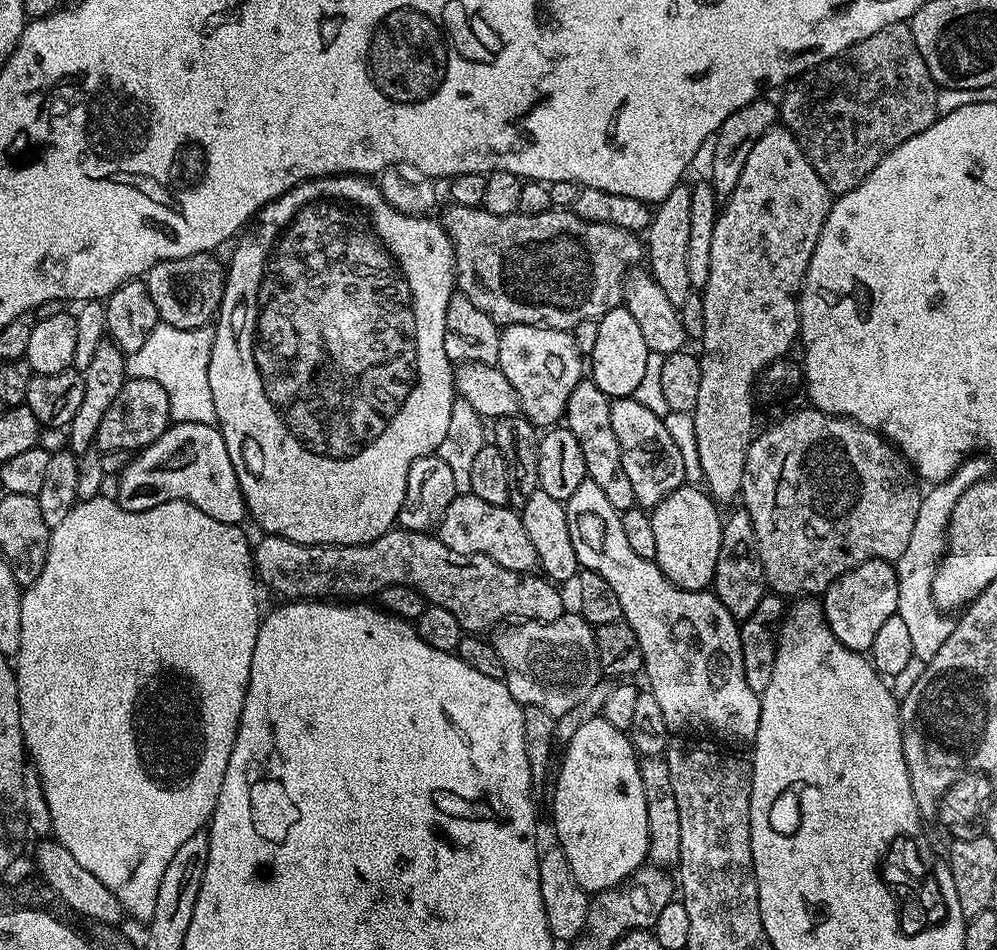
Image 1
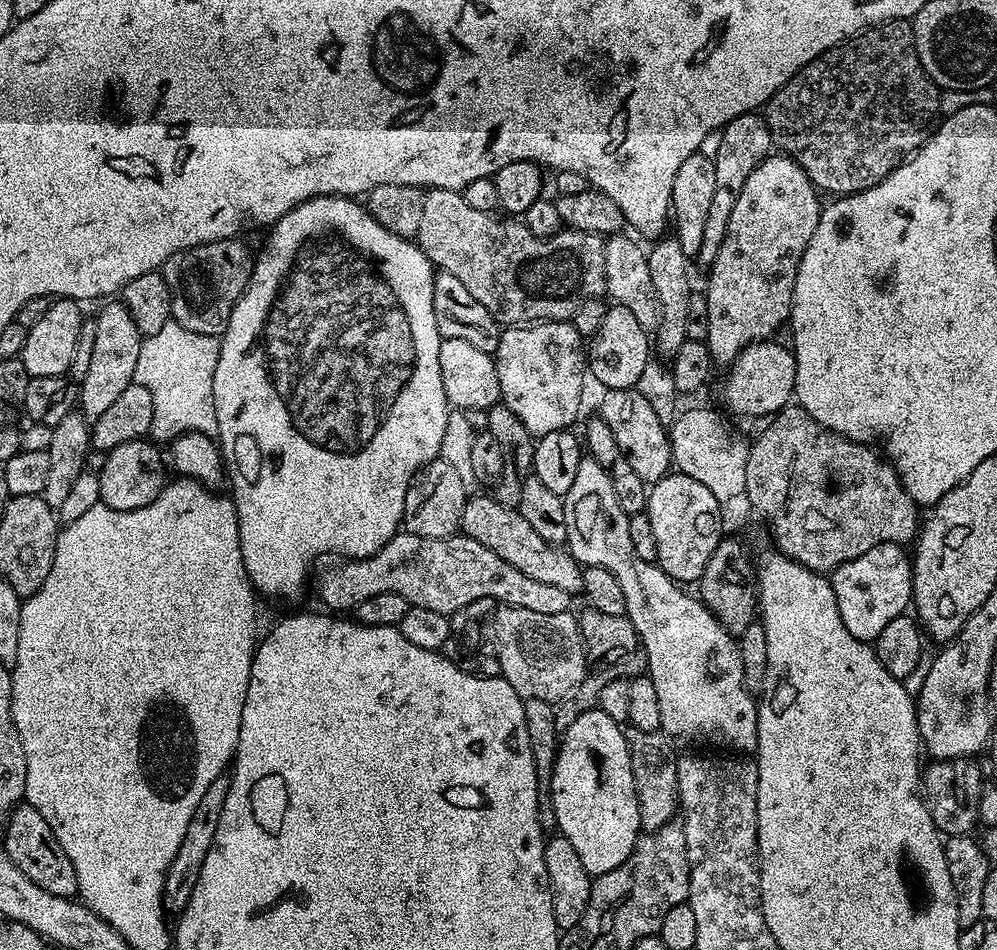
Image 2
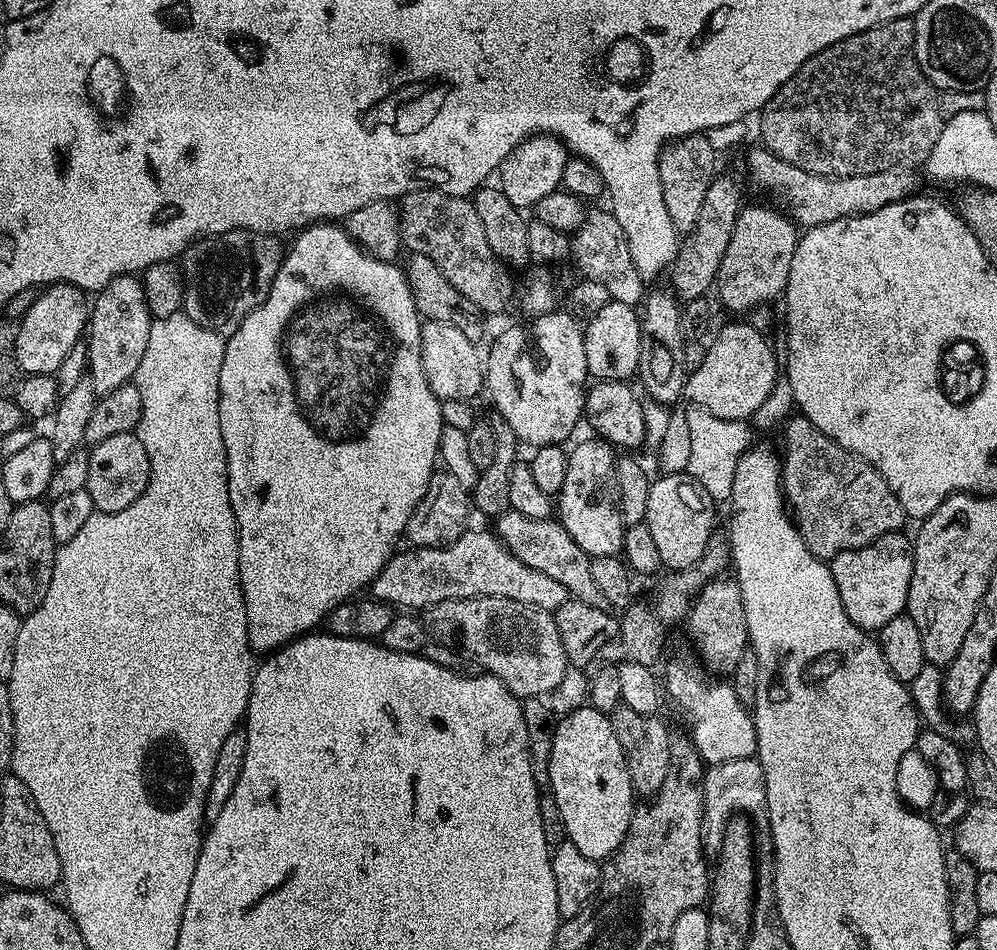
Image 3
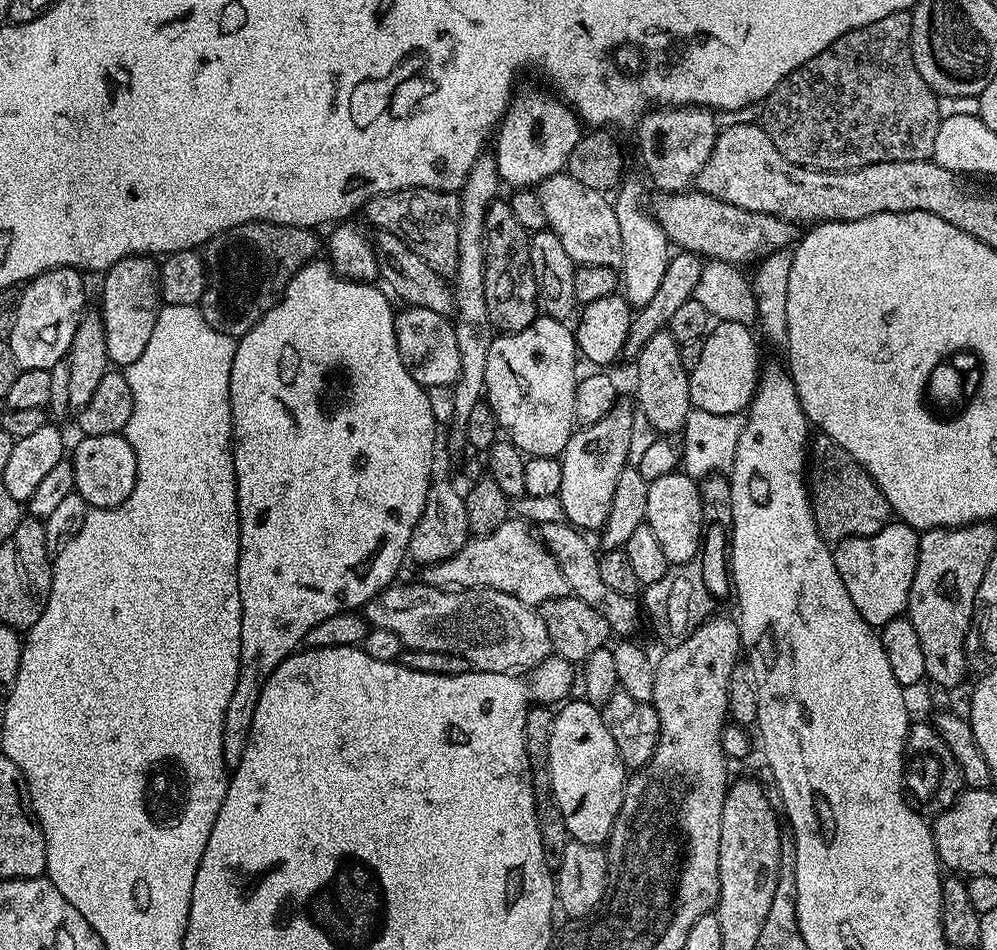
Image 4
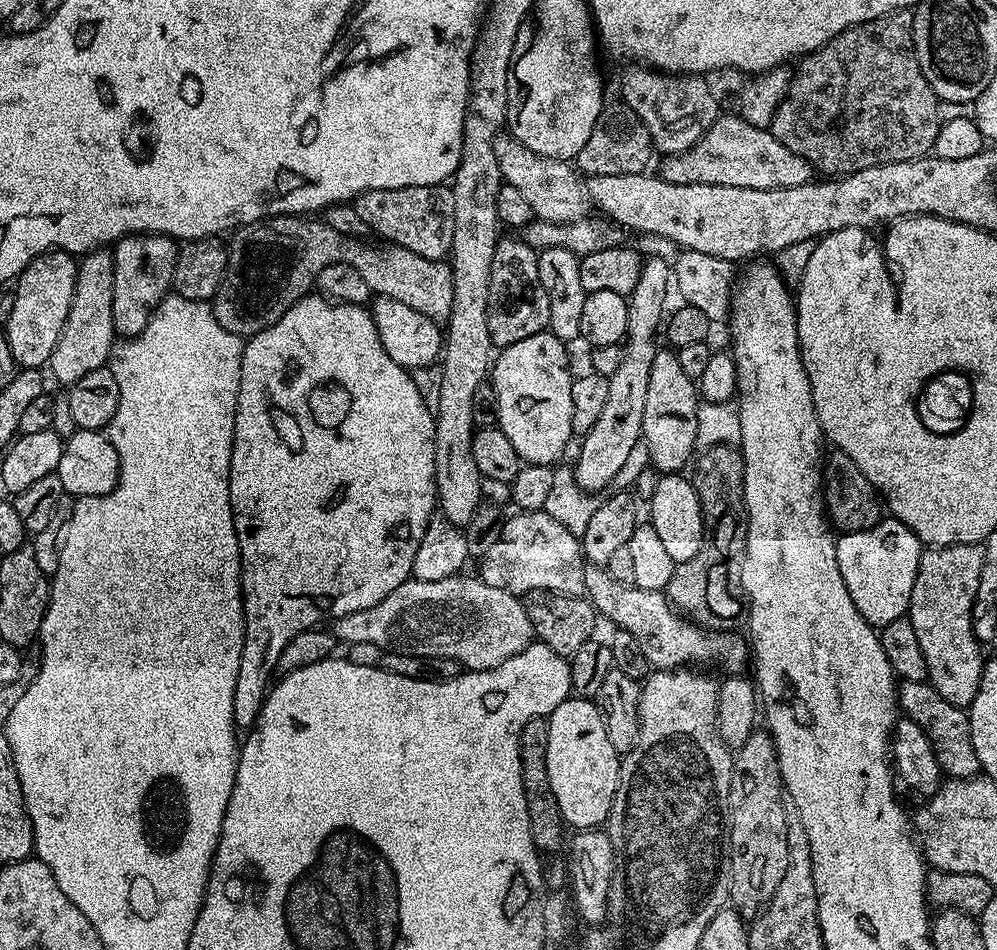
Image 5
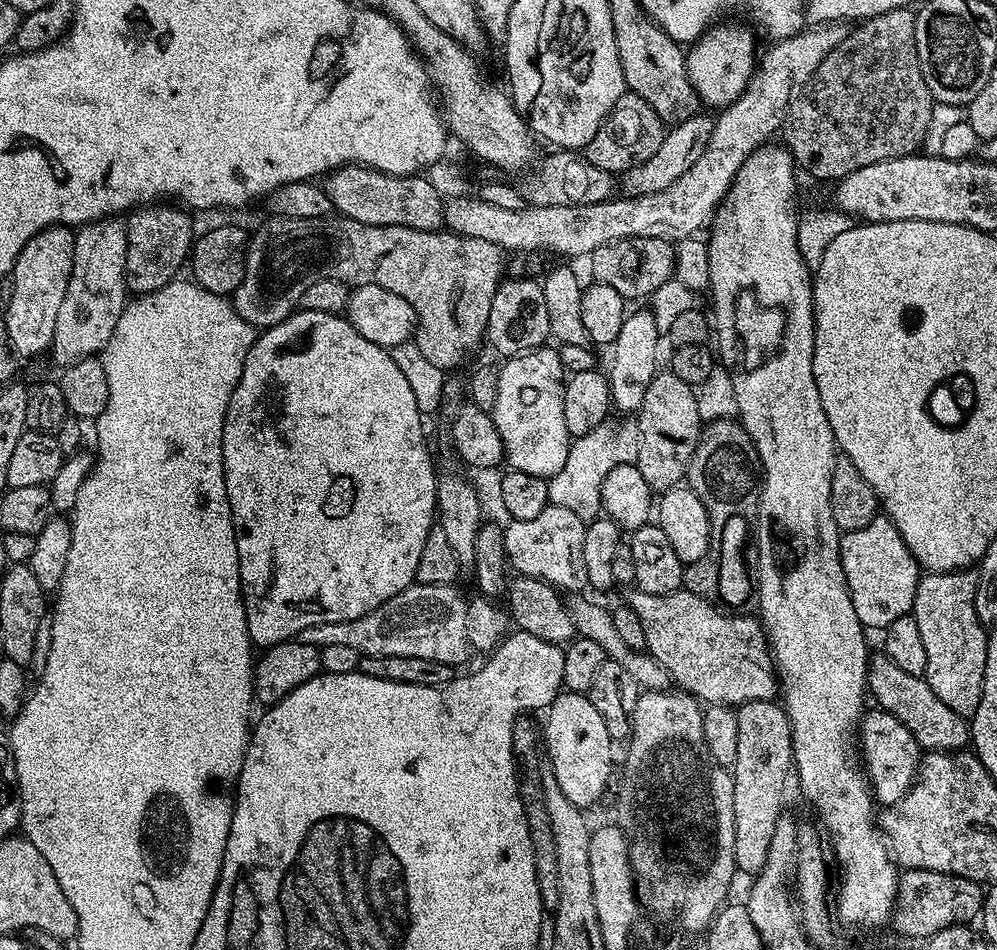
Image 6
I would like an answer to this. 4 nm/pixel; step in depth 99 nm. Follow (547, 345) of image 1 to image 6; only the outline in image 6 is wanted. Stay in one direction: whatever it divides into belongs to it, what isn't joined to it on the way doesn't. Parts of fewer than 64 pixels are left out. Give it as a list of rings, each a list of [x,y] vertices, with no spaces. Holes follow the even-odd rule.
[[[555,347],[535,348],[533,352],[524,352],[503,361],[498,371],[498,402],[494,402],[494,410],[490,413],[494,426],[498,426],[498,434],[502,438],[504,459],[509,469],[522,474],[534,474],[545,478],[552,477],[562,470],[566,463],[570,437],[566,430],[566,418],[562,418],[562,398],[566,373],[560,353]]]

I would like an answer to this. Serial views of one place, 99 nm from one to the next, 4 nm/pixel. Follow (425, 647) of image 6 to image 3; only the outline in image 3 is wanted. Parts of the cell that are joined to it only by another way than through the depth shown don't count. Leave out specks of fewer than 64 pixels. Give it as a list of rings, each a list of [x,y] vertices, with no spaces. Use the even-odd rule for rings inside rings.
[[[475,596],[469,600],[453,600],[447,604],[435,605],[434,612],[440,615],[442,623],[460,631],[467,655],[477,660],[487,675],[497,676],[517,698],[547,697],[549,695],[547,692],[554,691],[563,682],[564,675],[570,672],[568,655],[562,646],[562,634],[558,634],[556,618],[551,612],[543,612],[541,608],[497,596]]]

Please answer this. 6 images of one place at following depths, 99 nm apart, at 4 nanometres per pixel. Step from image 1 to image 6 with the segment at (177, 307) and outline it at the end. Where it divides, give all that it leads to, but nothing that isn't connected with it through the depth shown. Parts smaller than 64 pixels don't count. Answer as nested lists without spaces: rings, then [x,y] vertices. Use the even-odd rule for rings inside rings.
[[[268,218],[272,220],[268,220],[264,225],[261,226],[260,229],[257,230],[256,233],[251,233],[250,239],[246,244],[246,251],[244,253],[244,277],[242,278],[242,282],[240,285],[236,287],[235,292],[232,293],[230,299],[232,305],[236,308],[236,313],[239,314],[245,320],[251,328],[257,330],[263,330],[266,328],[273,328],[274,326],[278,326],[281,322],[284,321],[285,318],[291,316],[294,309],[299,305],[300,299],[302,298],[302,294],[306,291],[310,286],[314,286],[314,282],[316,280],[340,280],[342,283],[347,284],[349,286],[355,286],[358,284],[373,284],[374,286],[382,286],[382,290],[390,290],[390,294],[398,294],[398,298],[406,298],[406,302],[410,302],[410,306],[414,310],[414,314],[416,315],[416,331],[414,333],[414,342],[418,346],[418,350],[422,350],[422,355],[428,359],[430,362],[434,362],[434,366],[438,366],[439,368],[443,368],[445,370],[451,370],[451,368],[456,368],[460,363],[464,360],[464,355],[467,352],[472,352],[475,350],[479,344],[483,345],[486,340],[486,333],[488,331],[488,319],[490,318],[490,302],[494,298],[494,294],[498,290],[498,286],[500,285],[500,281],[505,279],[506,272],[504,272],[504,259],[506,259],[505,253],[498,246],[491,244],[490,242],[482,242],[482,238],[470,238],[469,236],[457,236],[454,232],[449,232],[447,230],[437,230],[434,232],[423,232],[422,230],[414,230],[413,228],[407,228],[406,226],[366,226],[362,222],[354,222],[353,220],[345,220],[343,218],[325,218],[323,220],[293,220],[291,218]]]

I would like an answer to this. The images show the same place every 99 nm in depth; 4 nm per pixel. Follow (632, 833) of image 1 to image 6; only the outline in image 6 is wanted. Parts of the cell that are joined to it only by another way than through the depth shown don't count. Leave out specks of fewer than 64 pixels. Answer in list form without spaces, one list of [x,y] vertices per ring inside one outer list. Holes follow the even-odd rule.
[[[561,691],[554,698],[554,702],[546,709],[544,724],[542,720],[542,744],[548,747],[547,763],[554,770],[554,778],[558,778],[558,786],[562,794],[566,794],[574,802],[574,806],[588,810],[591,804],[596,804],[604,796],[608,783],[612,780],[612,748],[614,741],[610,734],[606,734],[606,722],[602,722],[602,714],[594,710],[594,706],[588,701],[583,692]]]

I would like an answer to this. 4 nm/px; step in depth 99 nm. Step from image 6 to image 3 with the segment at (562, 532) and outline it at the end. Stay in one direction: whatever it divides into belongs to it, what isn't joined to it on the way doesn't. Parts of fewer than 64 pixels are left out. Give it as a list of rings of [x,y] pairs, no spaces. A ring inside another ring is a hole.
[[[469,530],[444,548],[408,546],[405,549],[405,552],[393,552],[370,585],[371,595],[375,599],[400,610],[431,609],[453,600],[497,596],[541,608],[543,612],[555,613],[570,598],[566,586],[554,582],[554,578],[546,578],[546,574],[526,566],[526,562],[518,562],[518,558],[514,558],[514,554],[510,554],[506,545],[491,531]]]

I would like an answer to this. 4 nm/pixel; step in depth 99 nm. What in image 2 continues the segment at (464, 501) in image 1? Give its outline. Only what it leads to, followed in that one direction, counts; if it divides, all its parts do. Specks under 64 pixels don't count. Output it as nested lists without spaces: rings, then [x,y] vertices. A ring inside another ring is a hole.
[[[469,495],[462,510],[460,532],[474,542],[482,542],[486,550],[494,550],[502,562],[510,562],[514,570],[522,570],[522,574],[526,574],[526,578],[534,578],[534,582],[558,586],[558,590],[566,590],[569,594],[582,593],[582,565],[572,557],[572,553],[546,542],[546,538],[530,530],[530,522],[526,522],[526,518],[522,518],[517,509],[502,506],[491,495],[484,495]]]

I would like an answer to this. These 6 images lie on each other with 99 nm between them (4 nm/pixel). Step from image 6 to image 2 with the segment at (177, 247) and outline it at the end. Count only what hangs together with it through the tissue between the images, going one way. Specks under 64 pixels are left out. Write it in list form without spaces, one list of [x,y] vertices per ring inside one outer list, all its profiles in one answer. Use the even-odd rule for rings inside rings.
[[[108,302],[104,306],[94,316],[94,350],[90,353],[86,378],[78,388],[78,404],[104,404],[107,410],[122,395],[122,390],[135,381],[142,337],[123,302]]]

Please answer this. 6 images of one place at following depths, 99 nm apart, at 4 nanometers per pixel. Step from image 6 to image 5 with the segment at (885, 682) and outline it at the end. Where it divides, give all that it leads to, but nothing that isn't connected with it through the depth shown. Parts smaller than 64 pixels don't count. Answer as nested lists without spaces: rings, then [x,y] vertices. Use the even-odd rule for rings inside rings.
[[[906,680],[898,688],[898,708],[907,719],[918,722],[930,738],[940,763],[941,773],[954,780],[969,780],[972,776],[981,775],[980,759],[972,745],[972,731],[967,711],[942,698],[938,690],[923,680]]]

